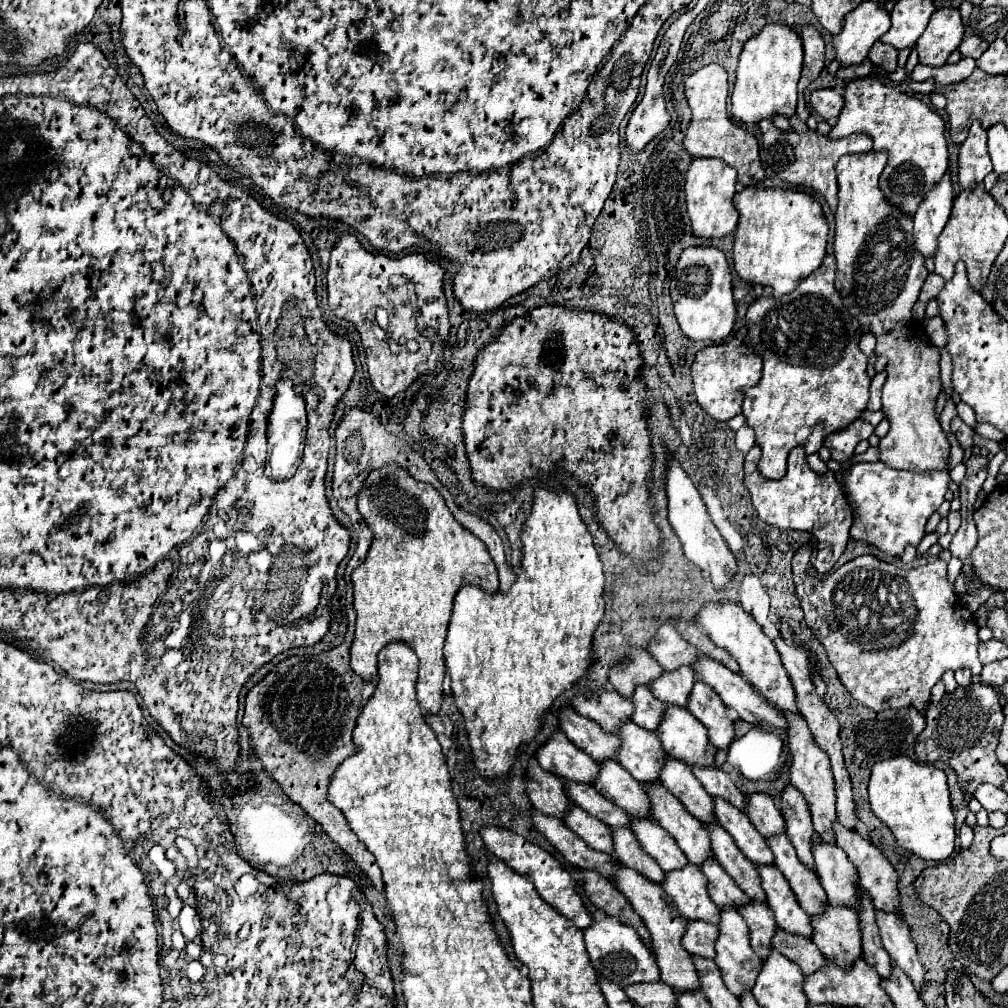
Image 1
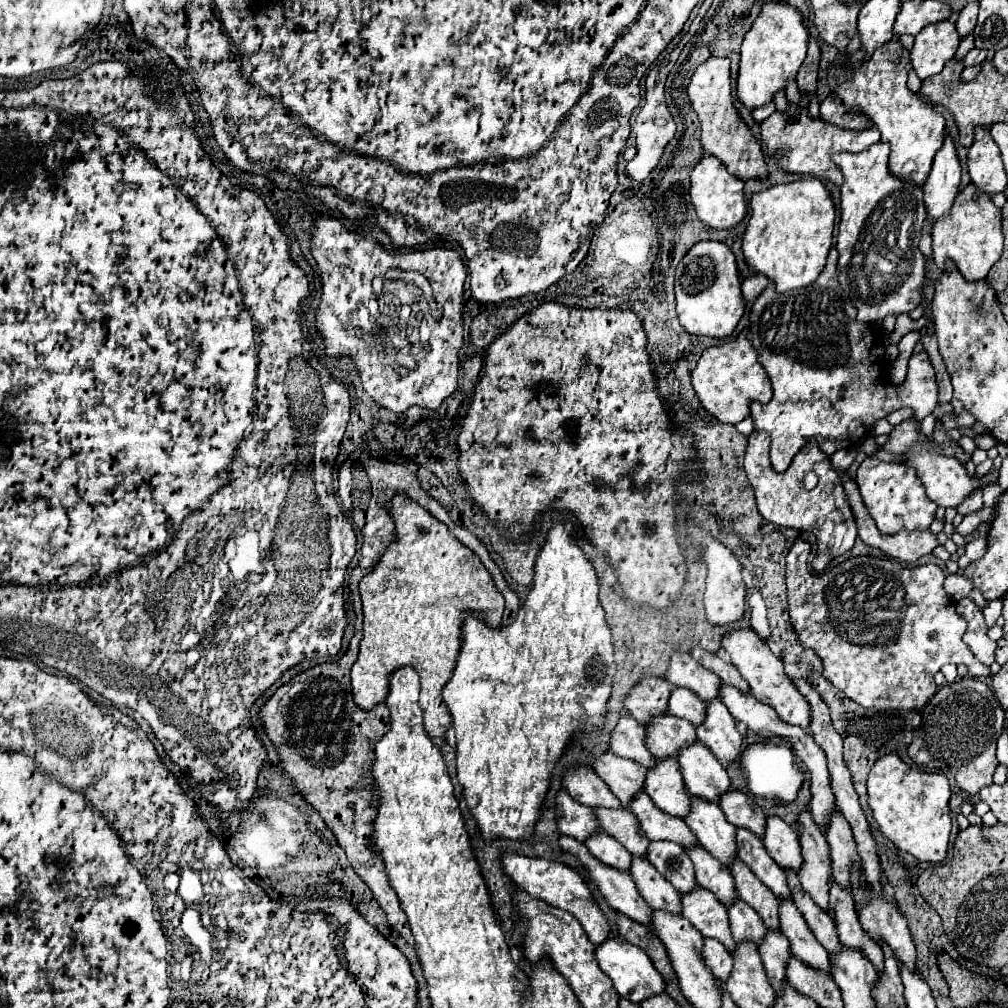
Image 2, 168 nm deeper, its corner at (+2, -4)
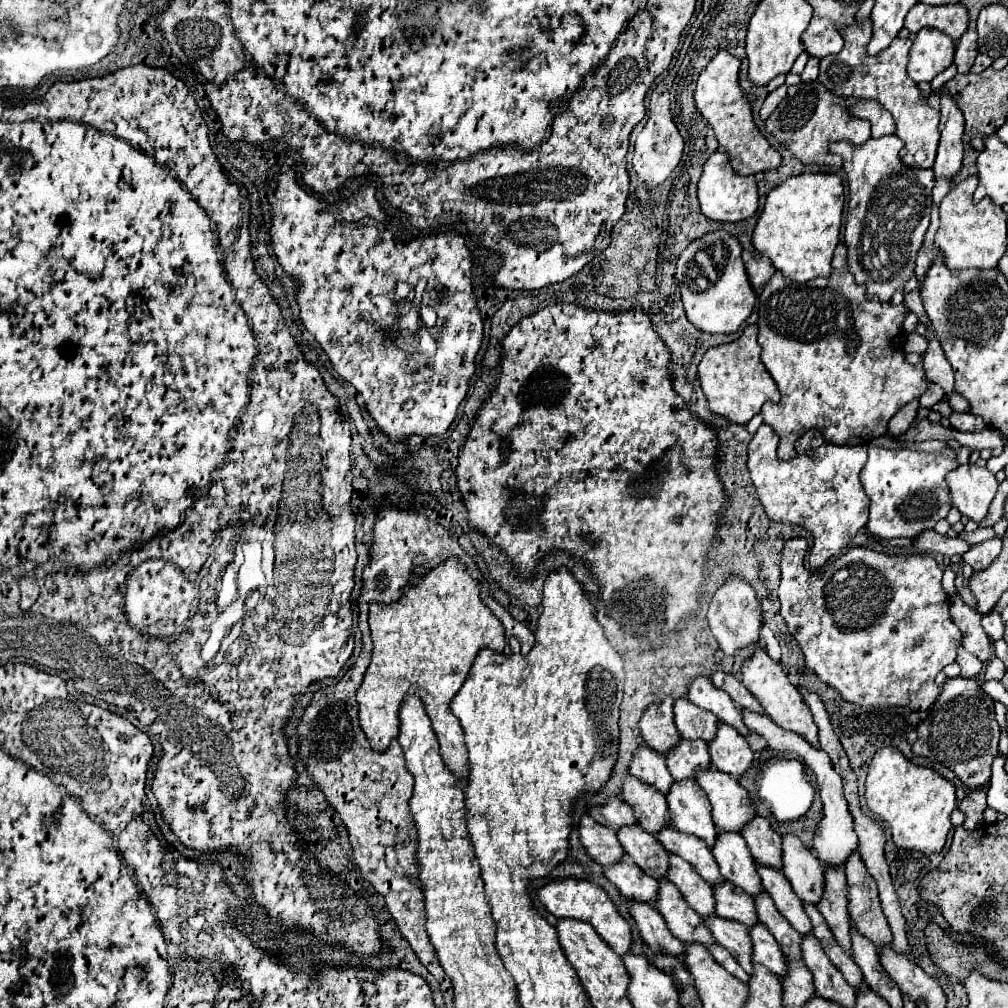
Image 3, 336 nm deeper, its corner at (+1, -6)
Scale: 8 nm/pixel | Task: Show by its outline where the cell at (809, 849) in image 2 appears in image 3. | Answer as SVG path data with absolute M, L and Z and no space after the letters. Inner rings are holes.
M825 868L825 894L819 902L819 912L827 920L835 940L851 956L851 916L847 908L847 876L843 868Z

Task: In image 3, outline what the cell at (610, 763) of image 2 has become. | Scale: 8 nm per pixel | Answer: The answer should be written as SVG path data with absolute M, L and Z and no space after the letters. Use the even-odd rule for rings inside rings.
M629 776L623 784L621 798L633 808L639 826L649 834L657 834L665 826L671 826L667 800L653 786L645 786L635 776Z

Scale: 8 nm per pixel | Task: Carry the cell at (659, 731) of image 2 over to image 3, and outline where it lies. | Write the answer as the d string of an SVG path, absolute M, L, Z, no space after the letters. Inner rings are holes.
M685 738L679 740L679 746L667 754L667 766L675 780L687 780L697 776L699 768L711 766L709 750L705 742L687 742Z

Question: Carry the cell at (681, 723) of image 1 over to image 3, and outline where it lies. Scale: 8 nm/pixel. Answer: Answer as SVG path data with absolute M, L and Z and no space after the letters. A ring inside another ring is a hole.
M699 770L697 784L705 790L713 806L713 822L719 830L741 832L757 814L751 808L749 792L739 784L737 778L719 770Z

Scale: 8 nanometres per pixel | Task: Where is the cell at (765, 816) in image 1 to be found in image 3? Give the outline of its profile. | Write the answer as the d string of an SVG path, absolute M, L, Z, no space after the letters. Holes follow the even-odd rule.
M783 836L783 874L803 904L819 904L825 888L823 872L825 868L821 862L801 844L797 836Z

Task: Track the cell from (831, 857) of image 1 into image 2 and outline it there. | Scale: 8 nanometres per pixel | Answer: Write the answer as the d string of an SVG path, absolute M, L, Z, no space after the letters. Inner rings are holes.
M830 880L830 906L840 942L850 948L862 948L862 952L866 952L866 958L870 958L874 968L882 970L882 948L862 928L858 914L854 912L850 890L842 888L836 880Z

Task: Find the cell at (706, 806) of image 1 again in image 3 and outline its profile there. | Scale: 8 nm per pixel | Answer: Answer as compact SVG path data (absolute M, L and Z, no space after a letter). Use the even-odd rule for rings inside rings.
M719 832L717 842L711 852L713 852L725 880L743 888L749 896L763 892L763 884L757 874L755 862L751 858L747 842L741 834Z

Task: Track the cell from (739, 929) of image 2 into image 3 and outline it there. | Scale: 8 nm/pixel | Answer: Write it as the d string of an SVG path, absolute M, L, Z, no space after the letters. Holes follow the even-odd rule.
M763 924L753 926L749 932L753 938L753 962L765 966L767 970L771 970L779 978L785 978L789 972L787 958L781 952L775 938L771 936L771 932L767 932Z

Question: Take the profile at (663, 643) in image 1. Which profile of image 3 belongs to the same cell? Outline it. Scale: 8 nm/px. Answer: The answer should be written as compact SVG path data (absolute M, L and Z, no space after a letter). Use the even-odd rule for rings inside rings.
M695 678L695 682L691 682L691 686L689 686L687 698L695 706L713 712L721 722L733 726L741 736L749 734L749 728L743 724L741 710L731 702L731 698L723 690L711 686L711 680Z

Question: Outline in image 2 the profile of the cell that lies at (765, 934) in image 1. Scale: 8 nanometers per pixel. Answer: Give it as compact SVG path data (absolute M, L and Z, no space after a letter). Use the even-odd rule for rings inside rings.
M768 930L762 942L758 944L758 952L762 958L762 964L766 968L768 980L772 988L778 992L778 984L784 980L784 964L786 956L790 956L790 944L786 936L782 936L780 930Z

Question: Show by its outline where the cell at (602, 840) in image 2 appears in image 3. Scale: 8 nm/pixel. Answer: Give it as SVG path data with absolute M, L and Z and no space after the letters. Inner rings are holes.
M625 860L619 862L619 866L607 866L603 868L605 876L619 888L619 892L633 900L633 902L657 902L659 896L659 884L655 878L649 878L639 870L639 866L631 866Z

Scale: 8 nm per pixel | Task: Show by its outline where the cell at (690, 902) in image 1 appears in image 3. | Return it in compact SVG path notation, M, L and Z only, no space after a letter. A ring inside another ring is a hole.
M719 916L711 918L711 922L705 922L707 928L711 930L711 934L715 936L715 942L721 944L739 964L747 974L753 974L753 962L751 962L751 934L749 928L739 924L739 922L731 922L731 920L723 920Z

